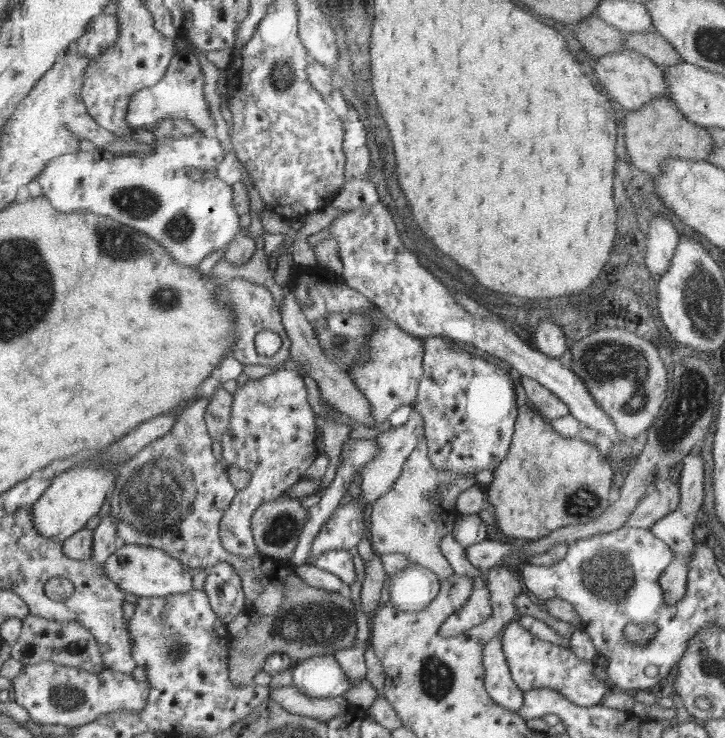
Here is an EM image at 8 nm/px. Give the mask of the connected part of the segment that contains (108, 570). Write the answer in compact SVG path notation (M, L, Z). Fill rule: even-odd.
M119 545L102 566L103 573L126 593L139 597L168 597L193 590L193 570L180 559L173 558L168 551L147 545ZM121 558L124 564L121 564Z

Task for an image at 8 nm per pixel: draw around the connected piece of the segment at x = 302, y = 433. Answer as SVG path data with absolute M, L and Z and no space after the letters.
M284 367L265 375L260 380L248 380L242 387L237 387L234 392L232 417L228 429L222 436L222 458L228 467L235 467L249 471L252 474L249 487L237 491L231 506L225 510L221 524L219 524L219 536L221 544L228 551L241 555L246 559L256 557L256 540L252 532L252 518L262 503L282 497L285 490L297 484L304 478L309 467L316 461L320 454L316 439L318 438L315 425L315 413L307 400L307 386L303 380L303 373L298 368Z

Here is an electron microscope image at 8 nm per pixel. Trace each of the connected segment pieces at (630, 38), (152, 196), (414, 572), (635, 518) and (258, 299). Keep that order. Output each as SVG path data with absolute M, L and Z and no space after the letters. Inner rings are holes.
M657 32L627 33L626 46L644 53L660 68L682 62L677 51Z
M173 137L171 140L157 138L154 148L147 155L119 156L119 153L96 149L64 154L48 162L40 174L38 182L43 194L61 212L93 211L106 217L117 219L154 238L183 266L197 267L205 258L226 251L233 238L241 232L241 215L234 201L234 186L229 186L218 177L195 181L185 174L183 148L189 137Z
M414 564L395 575L389 582L390 604L398 610L417 612L425 610L440 593L442 580L431 569Z
M657 473L655 491L637 504L625 526L648 529L656 520L673 512L680 501L678 485L672 483L665 473Z
M235 278L231 282L225 282L219 288L219 294L216 295L218 300L224 300L235 313L235 329L238 334L236 345L232 348L231 354L242 362L243 364L265 364L265 366L279 366L279 364L286 365L286 362L292 357L292 340L288 332L284 328L282 320L282 312L277 306L275 297L268 290L266 286L259 286L253 284L245 278ZM261 330L273 330L277 334L281 334L283 338L283 348L277 352L277 356L261 356L255 348L255 340L259 336Z

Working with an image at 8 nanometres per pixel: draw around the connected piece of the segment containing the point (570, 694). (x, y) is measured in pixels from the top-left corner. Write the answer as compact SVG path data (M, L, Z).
M515 620L502 632L505 656L512 669L513 680L521 690L550 688L561 692L579 706L597 706L612 690L610 684L602 681L595 673L595 660L582 660L571 649L559 646L537 637L532 631L523 628L521 621Z

